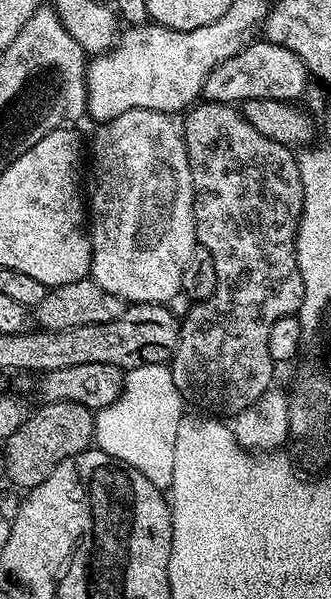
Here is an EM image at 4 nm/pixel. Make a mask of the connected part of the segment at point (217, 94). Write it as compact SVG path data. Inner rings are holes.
M251 42L238 54L228 57L208 77L202 86L201 98L211 103L228 103L241 105L252 98L272 98L287 101L298 101L306 91L308 72L304 61L296 57L287 47L275 43Z

